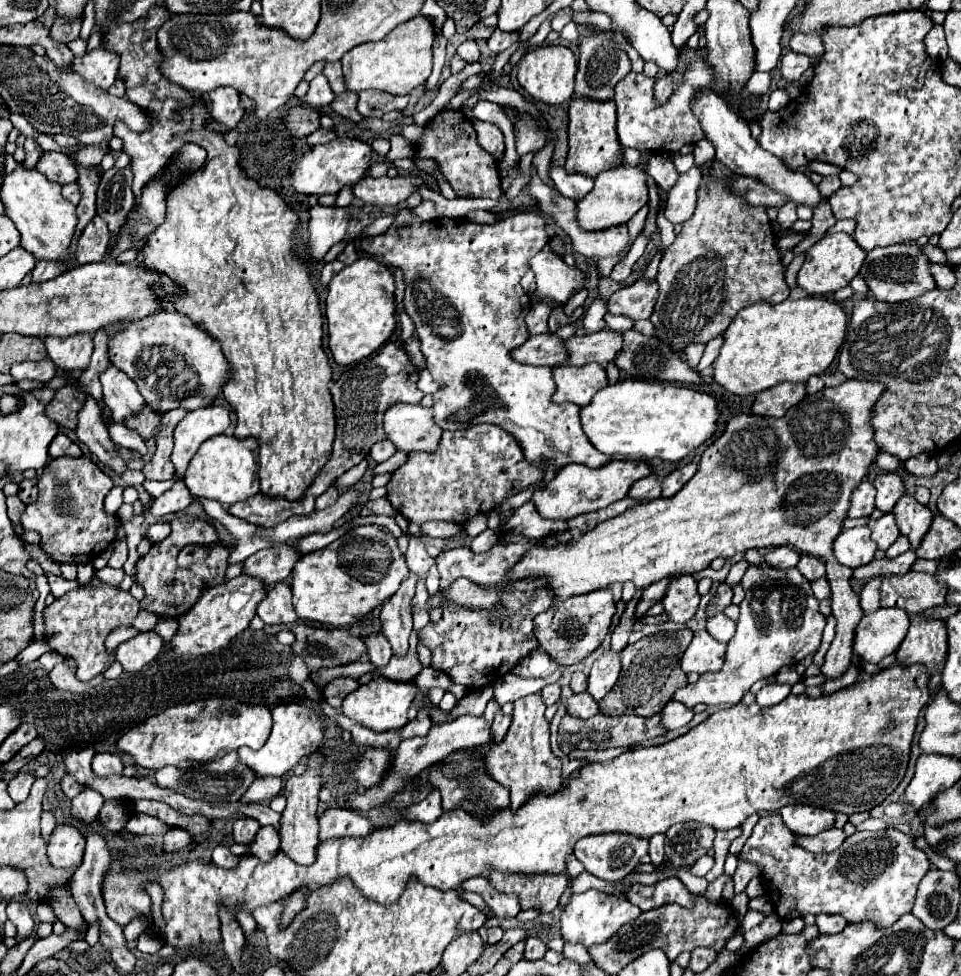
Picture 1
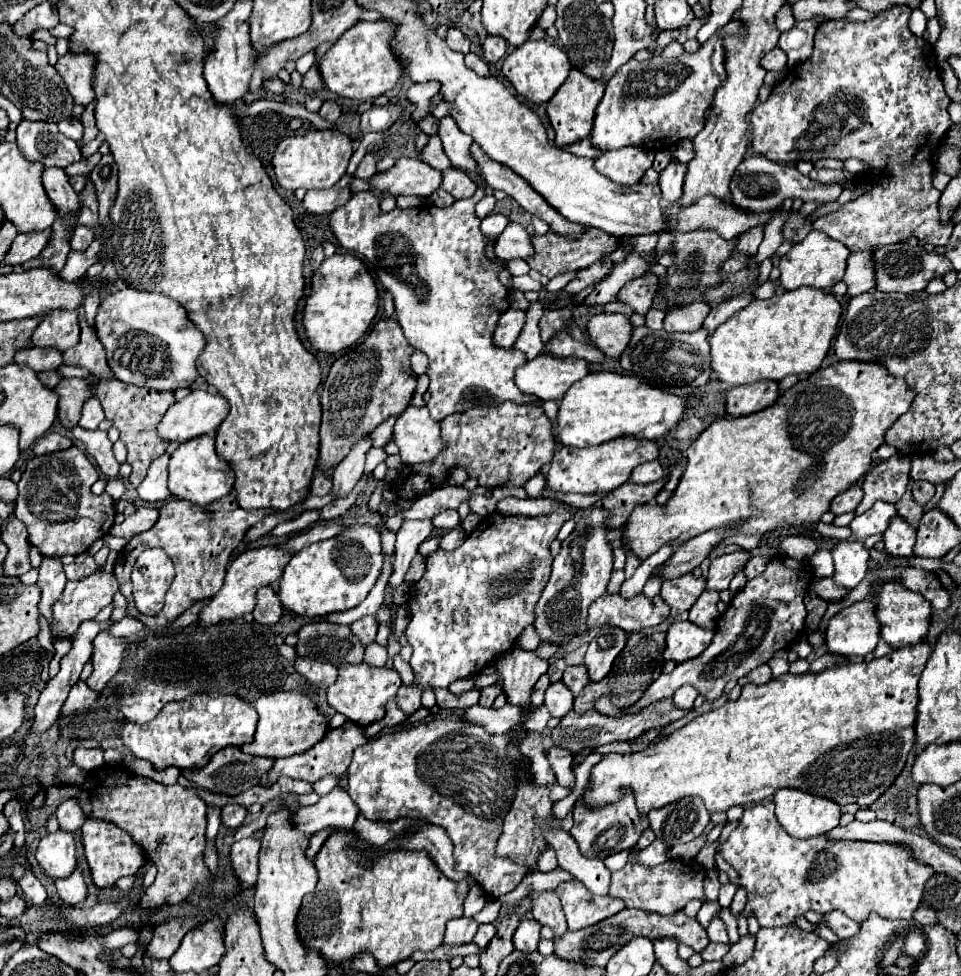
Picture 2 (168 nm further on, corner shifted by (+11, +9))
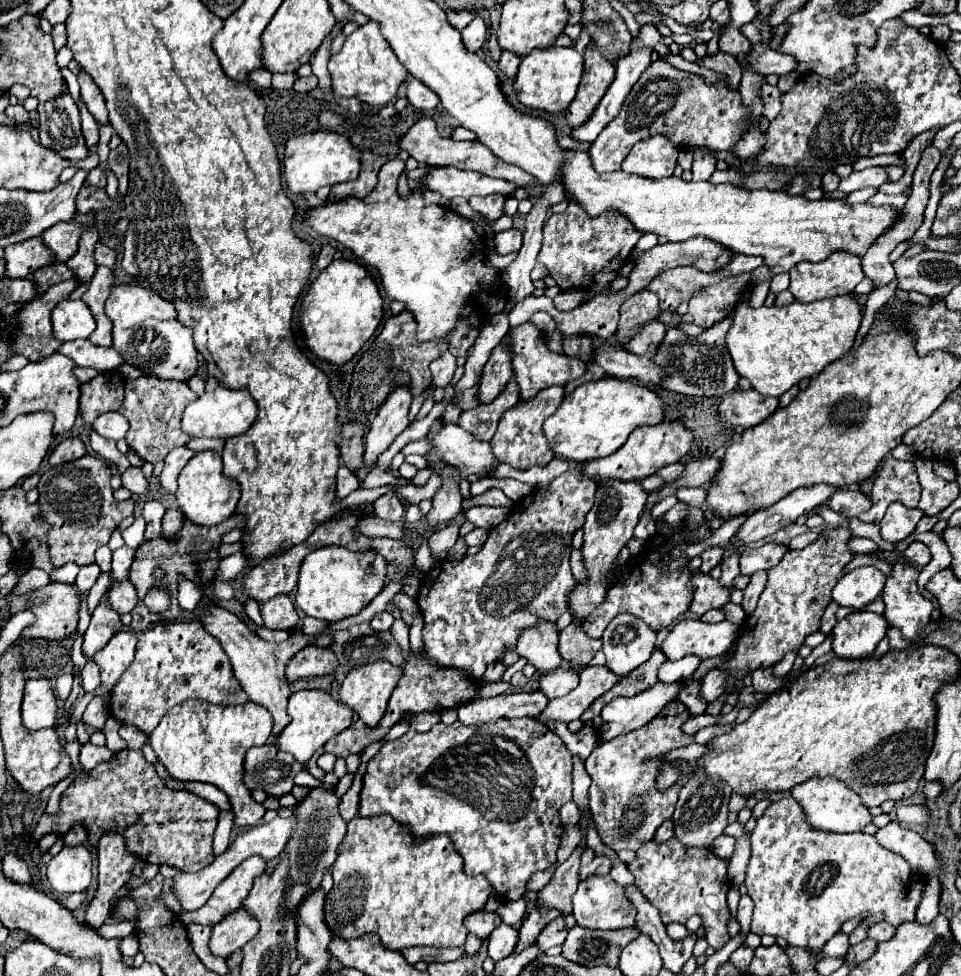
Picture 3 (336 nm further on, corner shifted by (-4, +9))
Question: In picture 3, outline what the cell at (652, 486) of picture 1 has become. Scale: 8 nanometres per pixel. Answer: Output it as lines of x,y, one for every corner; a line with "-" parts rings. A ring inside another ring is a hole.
675,462
675,464
667,464
667,466
663,466
659,472
657,472
657,476
661,476
665,482
673,482
675,478
679,478
681,476
681,472
683,472
683,464
681,462

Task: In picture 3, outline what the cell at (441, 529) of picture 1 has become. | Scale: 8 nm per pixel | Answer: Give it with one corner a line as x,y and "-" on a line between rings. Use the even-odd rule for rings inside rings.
473,506
473,508
465,510
463,516
465,516
465,520
473,522
475,526
489,530
505,520
507,510
505,508
489,508
489,506

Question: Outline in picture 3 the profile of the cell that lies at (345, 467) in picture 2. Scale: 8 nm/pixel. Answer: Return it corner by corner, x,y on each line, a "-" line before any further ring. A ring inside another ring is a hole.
395,388
385,400
385,404
379,408
379,414
373,418
365,438
363,464
367,468
373,468
377,464
379,454
385,452
391,446
391,442
409,426
407,420
409,404
411,404
409,390

